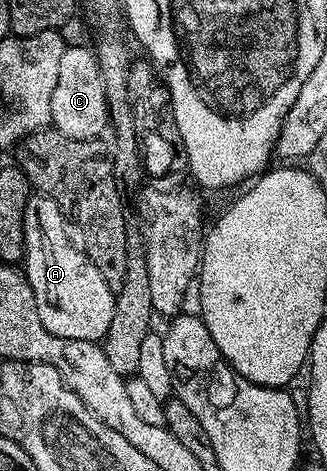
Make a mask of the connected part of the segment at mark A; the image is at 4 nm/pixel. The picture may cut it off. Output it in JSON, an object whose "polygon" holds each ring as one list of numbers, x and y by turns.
{"polygon":[[32,192,25,203,25,237,23,239,22,268,33,287,37,315,45,323,45,331,61,335,61,339,102,342,113,319,115,293,107,280,93,267,86,252,71,242,67,234,68,218,53,199,43,193]]}

